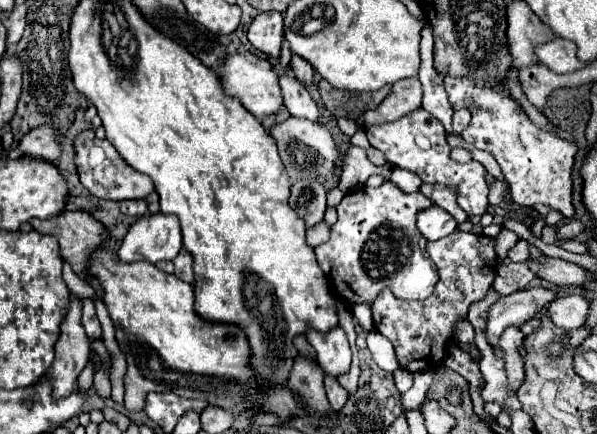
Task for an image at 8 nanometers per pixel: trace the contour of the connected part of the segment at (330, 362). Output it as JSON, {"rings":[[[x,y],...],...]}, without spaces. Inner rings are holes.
{"rings":[[[334,326],[328,332],[318,332],[310,328],[306,332],[308,342],[314,346],[318,354],[318,362],[324,372],[332,374],[334,378],[350,368],[350,346],[346,340],[346,332],[342,326]]]}

